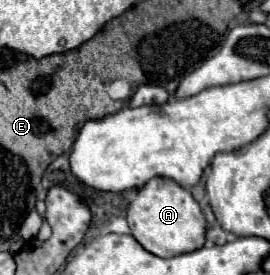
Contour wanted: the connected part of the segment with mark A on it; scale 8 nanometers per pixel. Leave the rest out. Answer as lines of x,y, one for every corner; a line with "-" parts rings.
152,178
146,182
128,208
128,226
132,236
152,254
170,258
194,252
204,246
206,220
192,194
168,178

